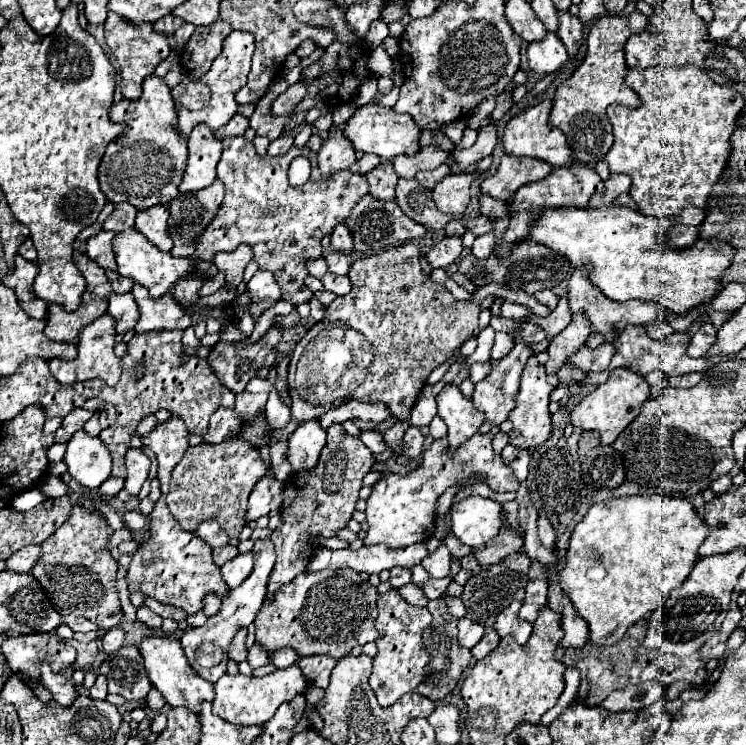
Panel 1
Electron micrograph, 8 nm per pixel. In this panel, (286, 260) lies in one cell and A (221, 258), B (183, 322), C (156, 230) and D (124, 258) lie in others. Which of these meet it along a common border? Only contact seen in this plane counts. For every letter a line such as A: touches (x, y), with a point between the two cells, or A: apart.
A: touches (234, 249)
B: apart
C: touches (169, 236)
D: touches (180, 256)

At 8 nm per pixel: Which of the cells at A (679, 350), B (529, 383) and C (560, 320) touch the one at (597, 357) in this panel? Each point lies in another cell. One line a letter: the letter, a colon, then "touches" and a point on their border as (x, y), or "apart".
A: touches (612, 357)
B: apart
C: apart

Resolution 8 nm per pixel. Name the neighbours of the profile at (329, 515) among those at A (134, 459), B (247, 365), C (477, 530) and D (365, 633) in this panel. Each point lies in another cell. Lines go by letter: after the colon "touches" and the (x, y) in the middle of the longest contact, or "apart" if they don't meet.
A: apart
B: apart
C: apart
D: touches (282, 585)

